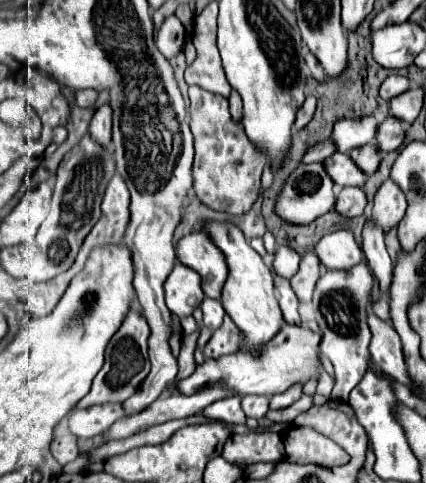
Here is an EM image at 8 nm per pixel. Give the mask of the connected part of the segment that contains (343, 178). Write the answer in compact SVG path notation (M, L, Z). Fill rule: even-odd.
M336 153L332 159L324 161L324 167L328 167L328 175L332 175L332 181L338 187L364 187L366 175L364 171L352 161L350 153Z

